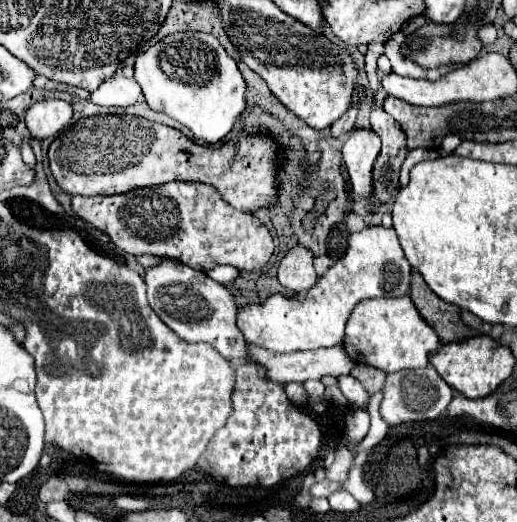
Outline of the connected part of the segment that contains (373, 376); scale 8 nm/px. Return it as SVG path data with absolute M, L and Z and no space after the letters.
M357 364L351 370L351 376L357 378L369 394L379 392L383 388L383 382L385 382L385 372L383 370L377 370L373 366L367 366L367 364Z

